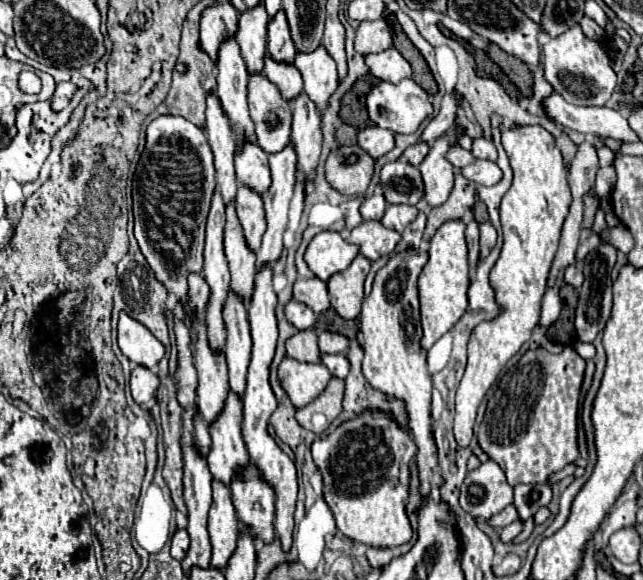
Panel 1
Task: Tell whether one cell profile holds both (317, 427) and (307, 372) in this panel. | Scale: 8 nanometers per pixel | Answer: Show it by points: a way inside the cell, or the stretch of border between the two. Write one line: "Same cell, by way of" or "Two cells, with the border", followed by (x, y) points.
Two cells, with the border (297, 408), (305, 407), (316, 397), (319, 397), (333, 376)

